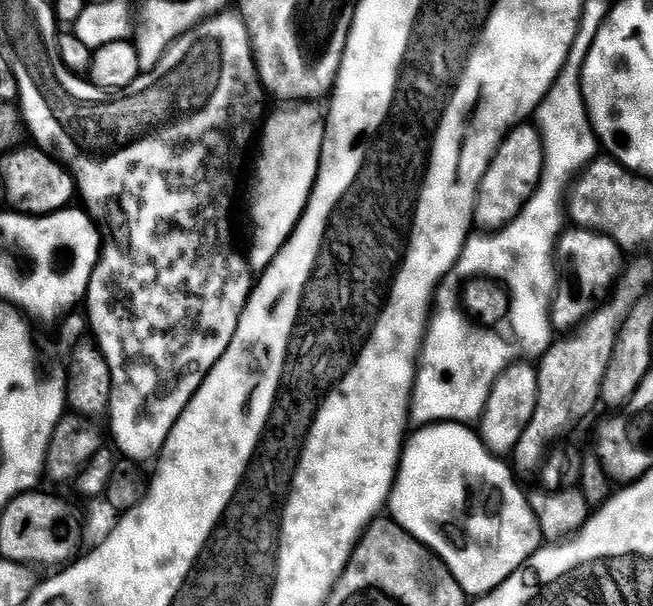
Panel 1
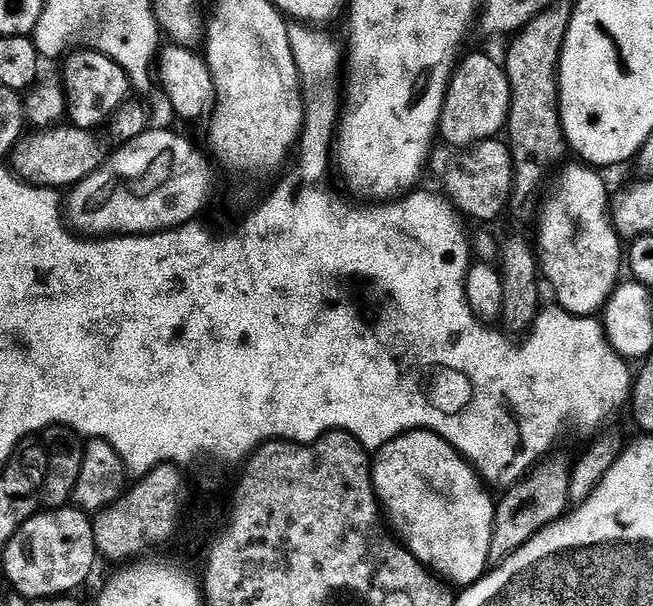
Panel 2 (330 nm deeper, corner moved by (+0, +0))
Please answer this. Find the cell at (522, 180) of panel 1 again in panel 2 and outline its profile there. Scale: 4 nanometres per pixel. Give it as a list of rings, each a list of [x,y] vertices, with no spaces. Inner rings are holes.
[[[476,52],[465,60],[463,57],[454,68],[452,79],[448,82],[448,92],[444,95],[438,132],[452,142],[491,140],[505,131],[511,110],[512,87],[507,72],[490,57]]]

